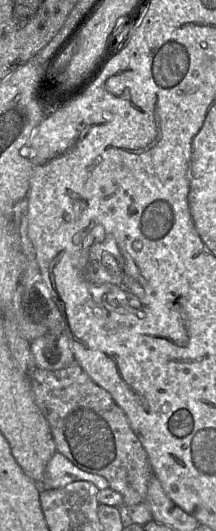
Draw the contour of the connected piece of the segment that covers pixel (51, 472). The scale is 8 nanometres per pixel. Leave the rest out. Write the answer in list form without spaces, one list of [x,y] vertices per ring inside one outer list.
[[[55,452],[46,467],[41,489],[63,488],[75,481],[91,482],[99,490],[109,487],[109,483],[104,477],[79,469],[65,456]]]

